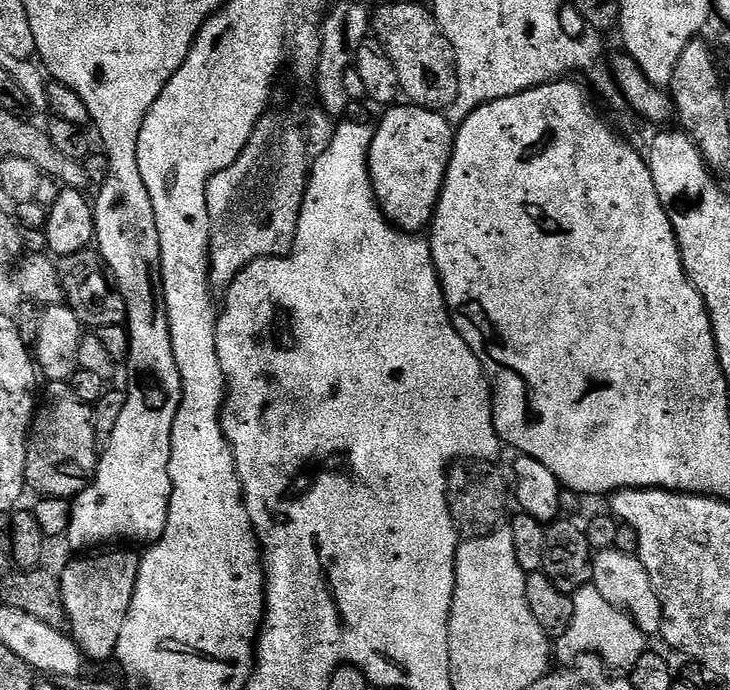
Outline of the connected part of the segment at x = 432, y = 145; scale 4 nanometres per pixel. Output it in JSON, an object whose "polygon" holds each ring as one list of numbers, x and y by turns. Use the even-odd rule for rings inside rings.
{"polygon":[[400,102,389,107,388,112,375,125,372,145,369,148,368,173,372,176,372,192,384,211,388,223,409,234,420,234,432,223,436,215,436,203,444,189,444,175,448,173,448,160,452,157,454,128,447,115,432,112,429,108,417,108,411,102]]}

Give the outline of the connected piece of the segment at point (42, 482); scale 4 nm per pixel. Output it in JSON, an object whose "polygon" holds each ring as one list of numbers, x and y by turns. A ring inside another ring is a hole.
{"polygon":[[52,382,47,385,48,397,43,397,32,418,32,431,28,433,26,450,26,484,37,492,36,496,74,498,85,492,96,479,101,449,96,449,96,414,93,405,82,402,74,394,71,383]]}

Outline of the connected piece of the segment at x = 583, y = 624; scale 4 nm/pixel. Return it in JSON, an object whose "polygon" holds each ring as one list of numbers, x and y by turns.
{"polygon":[[593,584,573,593,572,597,575,602,574,622,563,638,555,641,555,657,561,659,561,663,572,666,585,656,598,656,609,669,631,671,648,650,648,637,645,633,627,613,611,606]]}

